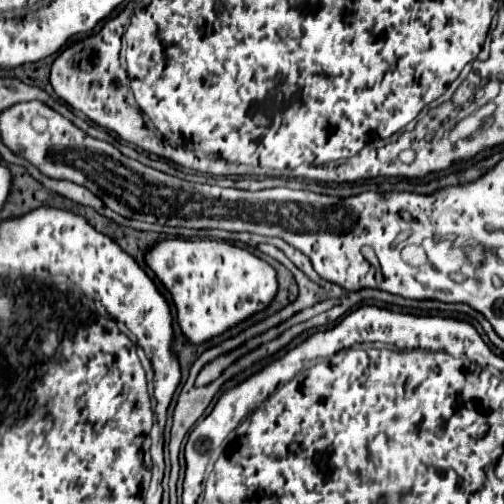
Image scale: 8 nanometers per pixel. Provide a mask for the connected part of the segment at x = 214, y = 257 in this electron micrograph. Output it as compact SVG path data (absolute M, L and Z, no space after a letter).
M181 237L163 239L145 251L145 263L163 283L163 287L171 291L173 303L179 311L179 327L191 345L201 345L217 335L223 335L231 327L253 317L255 313L265 311L279 291L277 271L267 261L259 259L257 255L249 253L243 247L231 245L223 240L209 238L192 240Z

